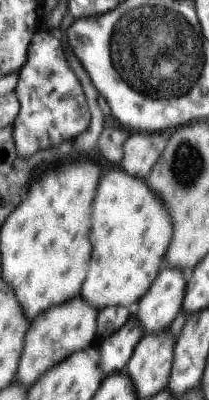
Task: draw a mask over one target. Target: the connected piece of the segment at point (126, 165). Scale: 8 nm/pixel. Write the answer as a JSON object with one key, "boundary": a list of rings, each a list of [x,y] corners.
{"boundary":[[[136,133],[125,142],[122,169],[126,173],[148,181],[156,163],[166,150],[169,134],[166,137],[158,133]]]}

